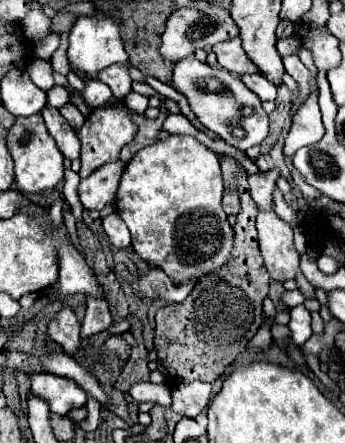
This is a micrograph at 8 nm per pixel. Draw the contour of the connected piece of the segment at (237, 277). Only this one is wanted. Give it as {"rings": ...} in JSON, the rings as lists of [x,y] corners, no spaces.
{"rings":[[[240,195],[240,203],[242,209],[234,225],[234,253],[230,253],[230,261],[226,261],[218,273],[210,273],[210,277],[196,281],[184,303],[166,305],[156,313],[156,363],[168,387],[196,379],[214,383],[246,349],[248,341],[262,325],[262,299],[268,295],[270,277],[258,249],[258,207],[250,195]]]}

